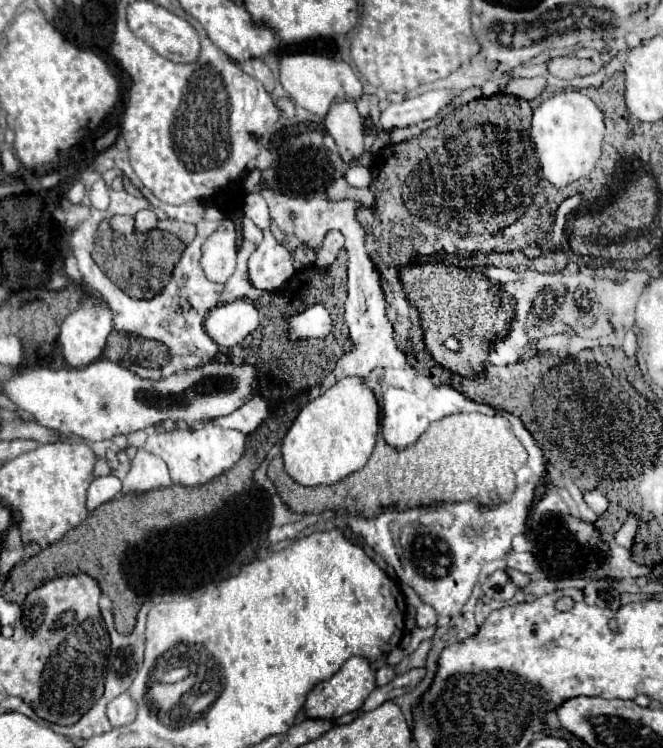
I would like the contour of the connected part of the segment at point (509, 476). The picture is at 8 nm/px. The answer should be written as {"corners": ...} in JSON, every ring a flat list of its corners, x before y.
{"corners":[[452,414,448,418,442,418,440,422,434,422,416,444,408,446,408,450,392,450,390,446,384,446,384,438,378,438,374,452,364,468,352,472,344,480,336,482,336,486,296,486,288,474,284,474,284,466,280,462,280,456,274,456,268,466,268,478,276,486,278,496,282,502,296,514,322,514,326,510,346,510,356,512,362,518,374,518,382,508,390,506,396,510,408,510,416,506,434,506,438,502,464,502,474,500,480,506,480,510,490,510,502,502,508,502,516,490,516,472,526,464,526,450,520,444,520,440,510,432,510,422,504,414,496,416,484,416,484,414]]}

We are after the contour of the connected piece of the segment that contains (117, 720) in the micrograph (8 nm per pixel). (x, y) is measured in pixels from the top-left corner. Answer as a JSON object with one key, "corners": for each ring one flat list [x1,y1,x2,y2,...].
{"corners":[[120,694,108,704,108,718,112,726,126,726,136,718,138,704,130,698,130,694]]}

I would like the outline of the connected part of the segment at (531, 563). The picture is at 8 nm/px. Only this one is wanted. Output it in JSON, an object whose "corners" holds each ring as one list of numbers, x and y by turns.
{"corners":[[508,552,506,564,508,564,508,568,520,570,524,574,532,574,538,568,538,564,530,552]]}

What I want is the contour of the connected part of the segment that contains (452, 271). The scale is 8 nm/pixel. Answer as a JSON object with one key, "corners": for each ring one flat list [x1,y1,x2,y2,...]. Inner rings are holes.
{"corners":[[444,262,410,264,404,270,400,270,400,280,408,300,420,312,424,342,430,356,442,368,456,372,460,376,482,376,490,354,490,342,494,344,502,340,512,326,516,300,510,294,506,294,500,284,492,282,484,272,464,270],[448,336,456,336,460,340,460,352,450,352,444,348,444,340]]}

